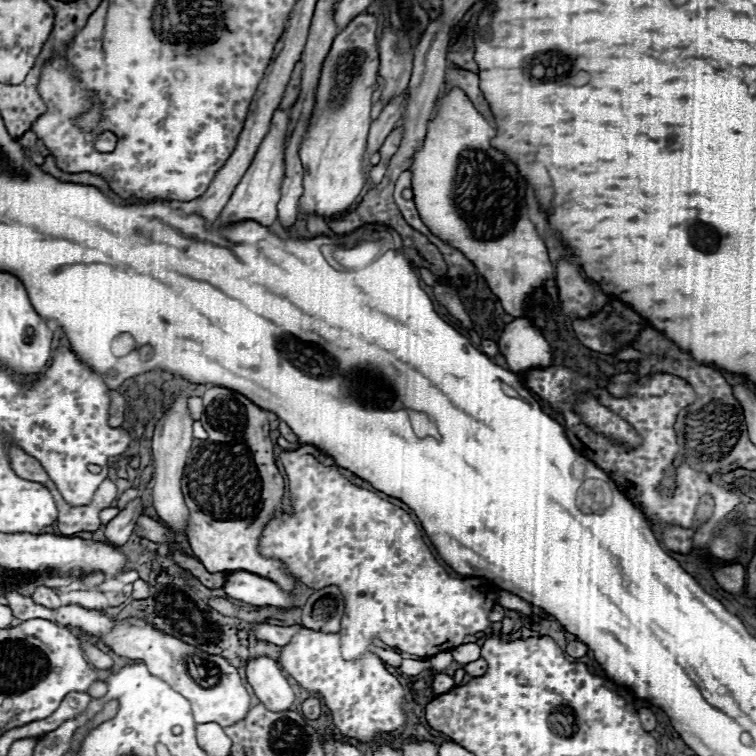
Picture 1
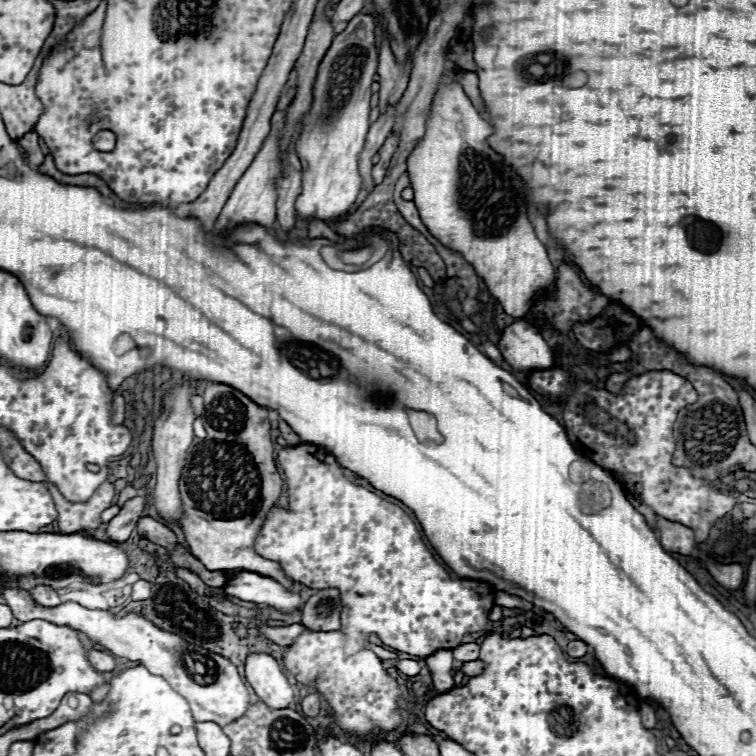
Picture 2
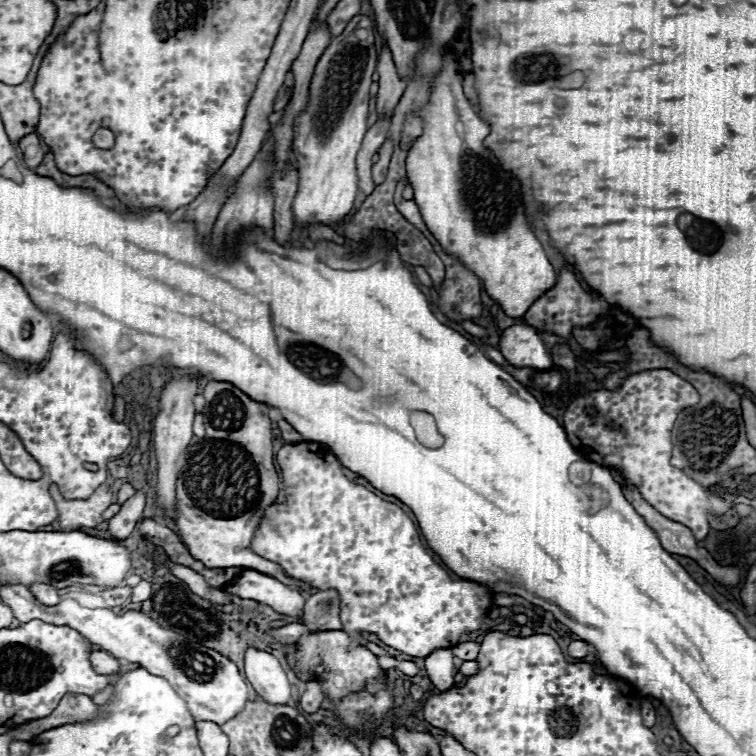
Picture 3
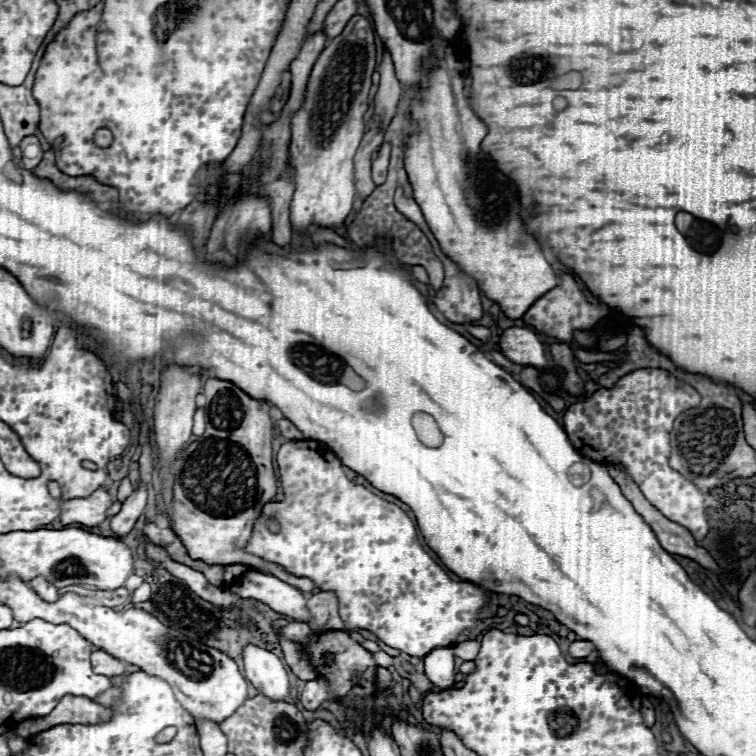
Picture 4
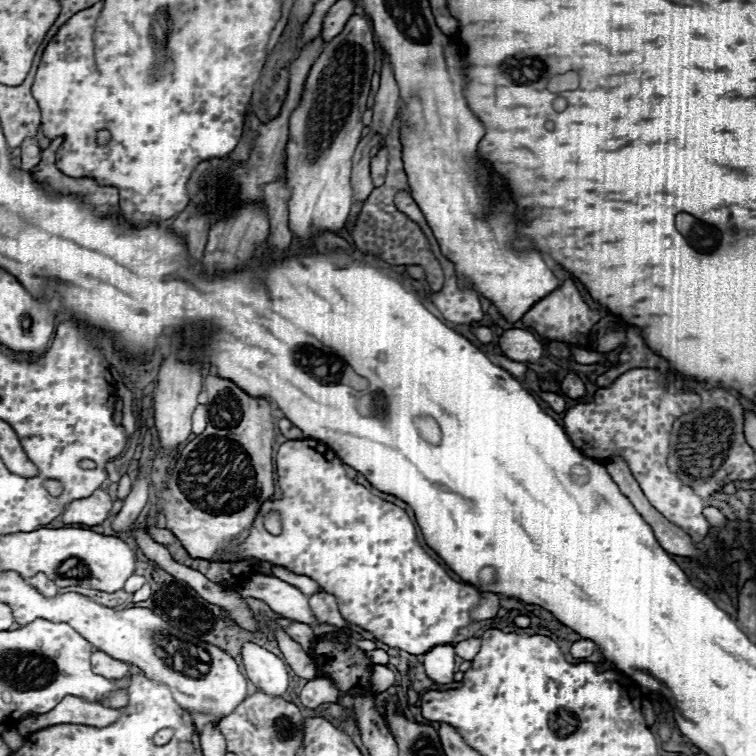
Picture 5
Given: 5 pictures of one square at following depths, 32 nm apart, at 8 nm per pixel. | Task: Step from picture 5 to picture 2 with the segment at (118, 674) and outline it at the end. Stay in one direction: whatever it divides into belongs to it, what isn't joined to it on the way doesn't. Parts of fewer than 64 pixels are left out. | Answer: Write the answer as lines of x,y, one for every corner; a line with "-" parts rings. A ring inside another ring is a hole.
90,648
90,650
88,650
88,658
90,658
90,664
92,664
98,672
114,672
114,670
116,670
116,660
114,660
114,656
110,656
108,652
100,652
100,650

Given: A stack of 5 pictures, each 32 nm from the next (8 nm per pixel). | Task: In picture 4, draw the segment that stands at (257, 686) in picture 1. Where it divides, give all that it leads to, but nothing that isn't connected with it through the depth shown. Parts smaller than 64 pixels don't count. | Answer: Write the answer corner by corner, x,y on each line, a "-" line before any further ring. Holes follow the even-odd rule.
246,644
242,656
244,656
246,678
258,688
258,692
276,700
288,698
290,690
288,674
278,656
254,644

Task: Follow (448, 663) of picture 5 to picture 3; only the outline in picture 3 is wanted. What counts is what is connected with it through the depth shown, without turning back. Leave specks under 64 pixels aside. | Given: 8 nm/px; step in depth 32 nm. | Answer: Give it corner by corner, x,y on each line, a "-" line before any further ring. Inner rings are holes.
438,648
426,658
426,672
438,690
448,690
454,686
454,654
450,648

